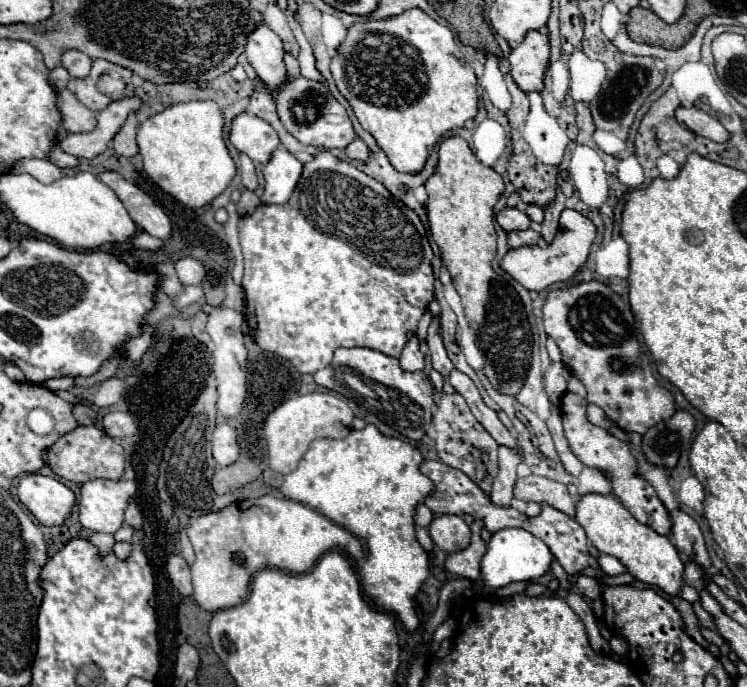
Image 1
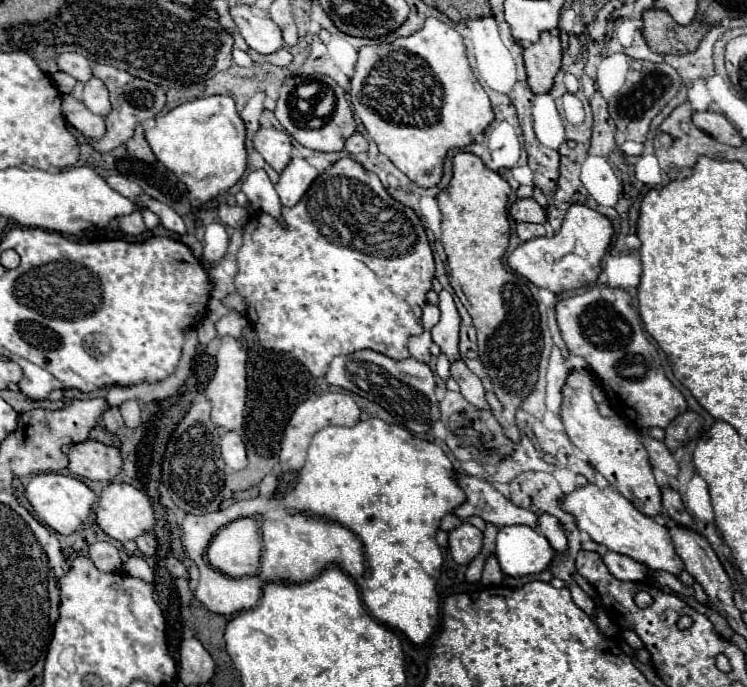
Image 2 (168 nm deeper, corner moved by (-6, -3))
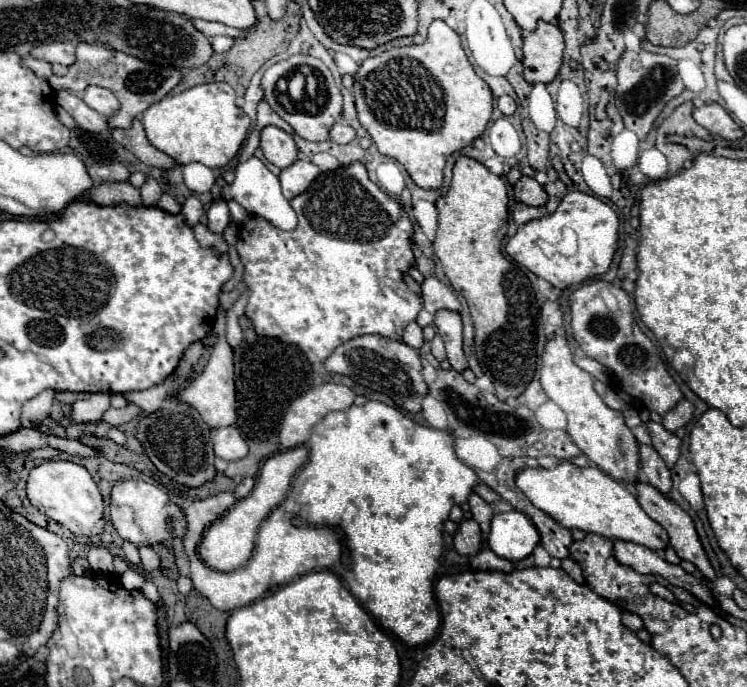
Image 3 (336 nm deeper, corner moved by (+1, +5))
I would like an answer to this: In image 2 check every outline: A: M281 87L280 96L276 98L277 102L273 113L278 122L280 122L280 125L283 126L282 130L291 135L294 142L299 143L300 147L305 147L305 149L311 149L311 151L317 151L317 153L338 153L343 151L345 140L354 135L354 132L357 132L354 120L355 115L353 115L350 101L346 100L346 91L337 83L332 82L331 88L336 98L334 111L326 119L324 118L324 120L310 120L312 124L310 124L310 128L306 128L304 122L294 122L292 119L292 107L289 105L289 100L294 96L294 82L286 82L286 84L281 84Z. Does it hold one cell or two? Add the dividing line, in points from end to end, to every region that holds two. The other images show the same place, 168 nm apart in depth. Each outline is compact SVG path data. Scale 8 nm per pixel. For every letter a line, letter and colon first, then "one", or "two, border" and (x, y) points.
A: one

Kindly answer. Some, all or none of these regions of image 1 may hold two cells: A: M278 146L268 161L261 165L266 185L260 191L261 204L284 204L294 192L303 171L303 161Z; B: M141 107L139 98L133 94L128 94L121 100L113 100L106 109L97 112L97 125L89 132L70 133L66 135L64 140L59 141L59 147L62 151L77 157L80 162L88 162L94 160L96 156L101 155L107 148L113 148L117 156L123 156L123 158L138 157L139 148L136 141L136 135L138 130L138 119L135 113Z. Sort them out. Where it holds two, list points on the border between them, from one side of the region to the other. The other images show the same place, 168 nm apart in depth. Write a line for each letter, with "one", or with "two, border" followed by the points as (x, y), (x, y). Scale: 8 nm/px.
A: one
B: two, border (134, 112), (131, 111), (127, 115), (125, 121), (111, 139), (110, 146)

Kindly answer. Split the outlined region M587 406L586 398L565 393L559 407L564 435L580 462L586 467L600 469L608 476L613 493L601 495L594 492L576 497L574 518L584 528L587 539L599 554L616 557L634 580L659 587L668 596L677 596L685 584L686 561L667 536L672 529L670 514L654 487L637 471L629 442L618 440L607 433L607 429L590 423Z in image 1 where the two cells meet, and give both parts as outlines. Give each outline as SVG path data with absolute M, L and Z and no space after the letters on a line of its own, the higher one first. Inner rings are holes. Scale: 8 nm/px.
M566 392L560 401L559 411L561 411L564 435L570 449L586 467L600 469L608 476L613 488L612 495L630 511L635 519L656 530L659 535L670 535L672 529L670 514L660 501L654 487L637 471L637 464L631 452L632 446L629 442L618 440L607 433L607 429L590 423L587 418L587 406L586 398L570 392Z
M594 492L576 497L574 518L584 528L587 539L599 554L616 557L634 580L659 587L668 596L680 594L685 584L684 557L676 550L668 536L659 535L656 530L640 523L615 496Z

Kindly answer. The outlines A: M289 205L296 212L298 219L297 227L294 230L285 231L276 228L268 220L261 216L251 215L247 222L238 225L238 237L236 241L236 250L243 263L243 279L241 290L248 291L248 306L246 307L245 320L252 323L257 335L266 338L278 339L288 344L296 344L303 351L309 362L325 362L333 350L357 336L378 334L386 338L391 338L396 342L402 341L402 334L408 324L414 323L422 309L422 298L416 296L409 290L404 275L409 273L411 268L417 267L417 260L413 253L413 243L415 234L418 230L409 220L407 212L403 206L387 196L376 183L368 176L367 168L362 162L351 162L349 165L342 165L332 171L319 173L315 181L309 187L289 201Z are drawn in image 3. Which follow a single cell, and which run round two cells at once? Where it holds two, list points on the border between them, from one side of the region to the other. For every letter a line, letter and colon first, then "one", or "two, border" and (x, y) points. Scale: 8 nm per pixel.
A: one

